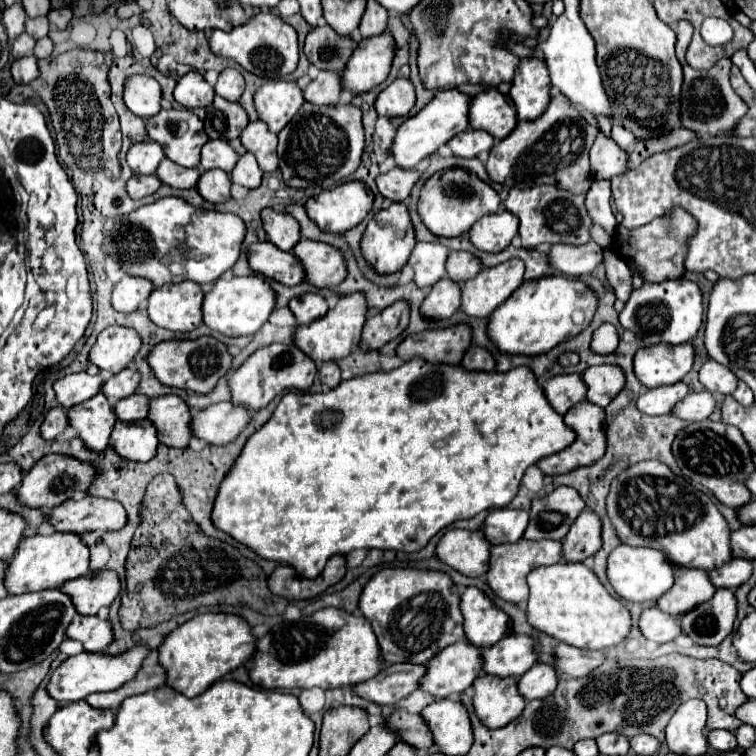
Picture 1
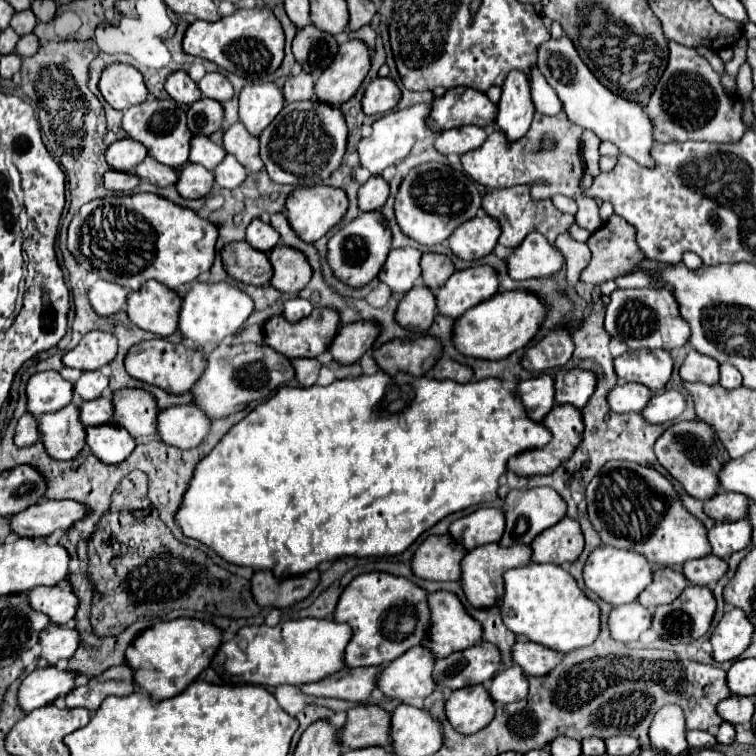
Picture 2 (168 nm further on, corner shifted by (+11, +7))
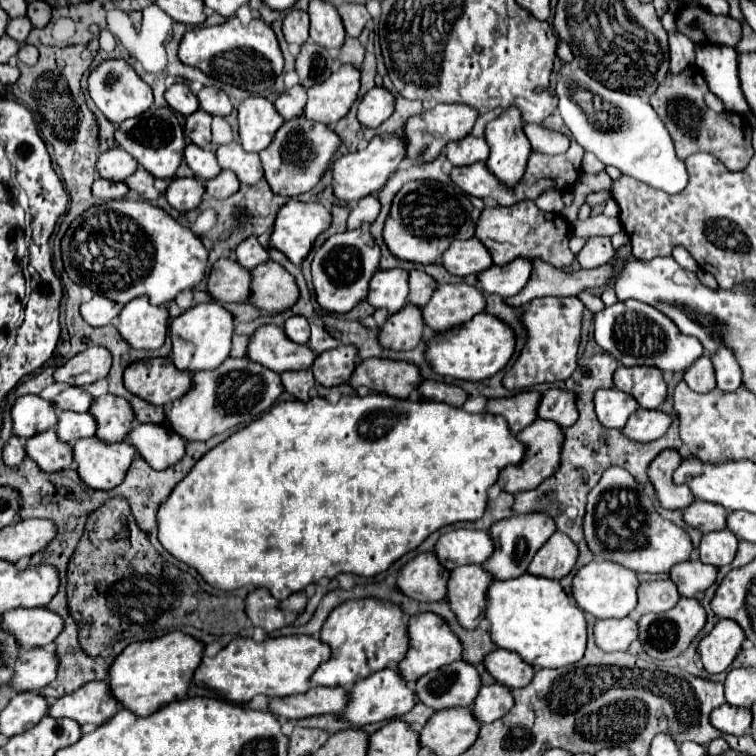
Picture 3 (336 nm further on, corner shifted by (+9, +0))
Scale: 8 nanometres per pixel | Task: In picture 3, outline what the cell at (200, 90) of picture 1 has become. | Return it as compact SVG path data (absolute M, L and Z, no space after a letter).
M174 83L170 89L166 89L166 101L174 111L180 111L182 115L192 115L200 107L198 97L186 83Z

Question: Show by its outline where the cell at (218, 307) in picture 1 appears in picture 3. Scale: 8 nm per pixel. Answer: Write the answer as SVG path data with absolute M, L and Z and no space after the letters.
M200 303L172 319L170 339L172 339L172 361L178 369L202 371L216 369L228 355L234 337L234 315L220 303Z

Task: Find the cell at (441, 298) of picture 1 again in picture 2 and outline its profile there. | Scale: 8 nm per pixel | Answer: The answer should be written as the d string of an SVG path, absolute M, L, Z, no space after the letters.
M418 286L400 298L394 320L410 332L426 332L436 316L436 298L428 288Z

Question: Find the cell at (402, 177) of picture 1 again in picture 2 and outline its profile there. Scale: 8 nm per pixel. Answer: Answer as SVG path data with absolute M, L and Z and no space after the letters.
M372 176L364 186L358 190L358 208L360 212L374 212L380 210L388 198L388 182L382 176Z

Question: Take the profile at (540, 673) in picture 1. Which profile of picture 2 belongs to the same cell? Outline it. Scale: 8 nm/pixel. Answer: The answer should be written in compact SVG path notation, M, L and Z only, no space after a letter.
M512 666L492 678L492 684L488 684L488 694L494 704L510 704L522 700L524 696L528 696L528 680L524 672L520 672L520 668Z

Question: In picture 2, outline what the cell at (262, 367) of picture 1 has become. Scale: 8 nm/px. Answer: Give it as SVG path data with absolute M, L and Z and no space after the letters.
M220 344L210 356L200 380L192 386L192 404L196 404L208 418L224 418L244 410L252 402L264 402L272 390L284 386L294 378L288 358L278 356L266 344Z

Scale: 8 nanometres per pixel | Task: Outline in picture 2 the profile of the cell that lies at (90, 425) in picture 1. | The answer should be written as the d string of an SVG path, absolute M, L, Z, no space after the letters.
M76 404L38 418L40 440L54 460L72 460L84 448L84 426L76 420Z

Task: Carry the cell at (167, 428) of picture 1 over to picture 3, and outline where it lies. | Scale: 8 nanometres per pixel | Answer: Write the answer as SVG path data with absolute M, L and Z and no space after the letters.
M110 393L100 395L92 403L90 413L96 417L96 423L98 423L98 431L96 431L98 439L108 441L108 443L126 439L136 419L134 409L126 399L118 395L110 395Z

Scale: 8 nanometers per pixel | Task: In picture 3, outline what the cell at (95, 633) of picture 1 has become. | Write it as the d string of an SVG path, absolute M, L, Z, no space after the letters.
M44 647L24 649L14 665L14 691L38 691L58 673L58 655Z

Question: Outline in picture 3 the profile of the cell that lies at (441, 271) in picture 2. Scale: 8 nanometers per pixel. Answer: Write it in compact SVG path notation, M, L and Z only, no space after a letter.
M412 269L410 271L410 295L408 295L408 299L412 297L414 301L410 301L410 303L424 307L424 303L430 301L430 295L434 293L436 285L438 283L434 281L434 277L430 277L426 271Z

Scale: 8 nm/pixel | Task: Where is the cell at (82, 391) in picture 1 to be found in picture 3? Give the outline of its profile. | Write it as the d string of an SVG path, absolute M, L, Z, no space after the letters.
M38 395L18 397L12 407L12 417L14 417L14 427L12 427L14 435L24 437L24 439L36 433L54 429L58 423L54 403Z

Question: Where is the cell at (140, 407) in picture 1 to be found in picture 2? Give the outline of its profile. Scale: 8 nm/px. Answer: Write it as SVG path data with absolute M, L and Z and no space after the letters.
M100 396L98 400L82 402L78 408L80 408L80 422L86 428L108 424L110 418L112 418L112 400L110 400L110 396Z

